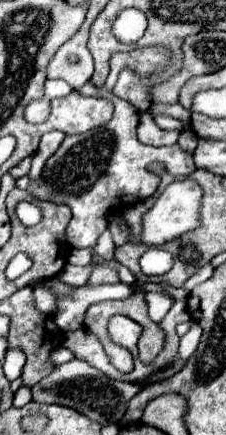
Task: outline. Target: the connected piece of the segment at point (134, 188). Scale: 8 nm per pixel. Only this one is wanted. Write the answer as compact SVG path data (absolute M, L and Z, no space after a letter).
M123 55L113 57L111 73L103 87L95 87L91 81L87 81L79 89L81 95L109 99L115 105L115 113L111 121L103 127L95 127L81 135L67 135L63 143L59 145L59 149L47 159L41 177L31 183L31 193L35 199L57 203L57 205L67 205L71 209L73 219L69 223L67 243L75 249L95 247L99 235L109 225L107 219L111 213L115 215L123 213L127 207L139 201L145 201L157 191L161 177L149 171L151 163L163 163L165 171L175 177L185 177L197 169L193 163L193 157L181 151L179 145L147 147L139 143L137 131L135 131L139 123L137 109L125 99L113 95L117 75L123 69L123 65L129 65L129 55L125 55L125 59Z

